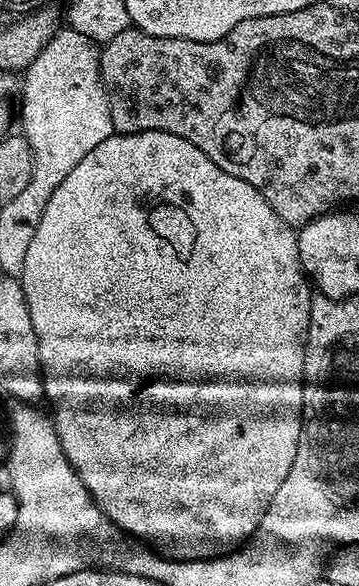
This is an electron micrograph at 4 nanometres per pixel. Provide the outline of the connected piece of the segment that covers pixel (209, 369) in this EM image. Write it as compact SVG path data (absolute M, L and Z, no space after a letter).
M143 131L142 133L119 133L103 139L99 147L88 151L87 155L71 167L71 175L55 187L55 195L47 202L43 211L43 219L39 219L39 227L35 231L35 239L31 239L31 247L27 247L27 260L23 263L20 275L23 295L27 299L27 311L31 311L31 327L35 327L35 339L39 343L39 359L45 383L45 397L53 404L51 420L55 431L59 435L59 443L63 447L63 455L67 455L67 463L75 467L79 479L83 479L83 487L95 499L95 503L124 533L157 550L158 553L173 557L177 561L203 561L220 557L242 545L253 536L259 527L267 507L271 507L271 499L275 499L275 491L287 479L287 471L291 471L291 463L295 463L295 455L299 447L301 434L301 408L303 407L303 387L305 386L305 344L309 330L309 316L311 315L311 281L306 277L299 259L299 243L294 226L283 223L275 211L271 211L271 203L251 187L251 183L243 183L235 175L223 171L195 143L187 143L187 139L179 139L179 135L171 135L167 131Z

